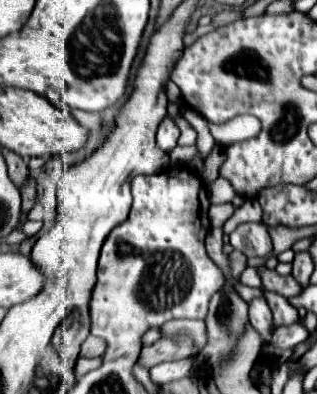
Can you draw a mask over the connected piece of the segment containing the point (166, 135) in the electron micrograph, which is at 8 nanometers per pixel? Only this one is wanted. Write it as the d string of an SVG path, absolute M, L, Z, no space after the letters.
M163 119L157 131L157 147L163 151L171 151L177 145L179 139L179 129L171 119Z

